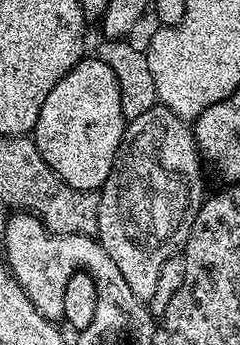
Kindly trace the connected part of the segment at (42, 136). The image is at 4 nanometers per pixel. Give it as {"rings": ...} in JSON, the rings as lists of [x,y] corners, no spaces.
{"rings":[[[83,57],[44,97],[32,138],[44,161],[72,189],[97,192],[114,167],[126,125],[116,74],[101,59]]]}

